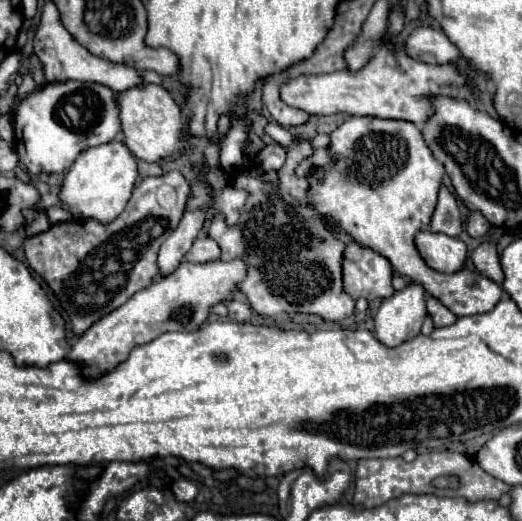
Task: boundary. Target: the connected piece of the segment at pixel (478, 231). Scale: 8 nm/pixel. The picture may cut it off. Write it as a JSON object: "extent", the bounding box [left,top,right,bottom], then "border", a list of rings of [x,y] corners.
{"extent":[467,213,491,237],"border":[[[471,213],[469,215],[469,221],[467,221],[467,233],[471,237],[487,237],[491,231],[491,225],[489,221],[483,217],[483,215],[477,215],[477,213]]]}

